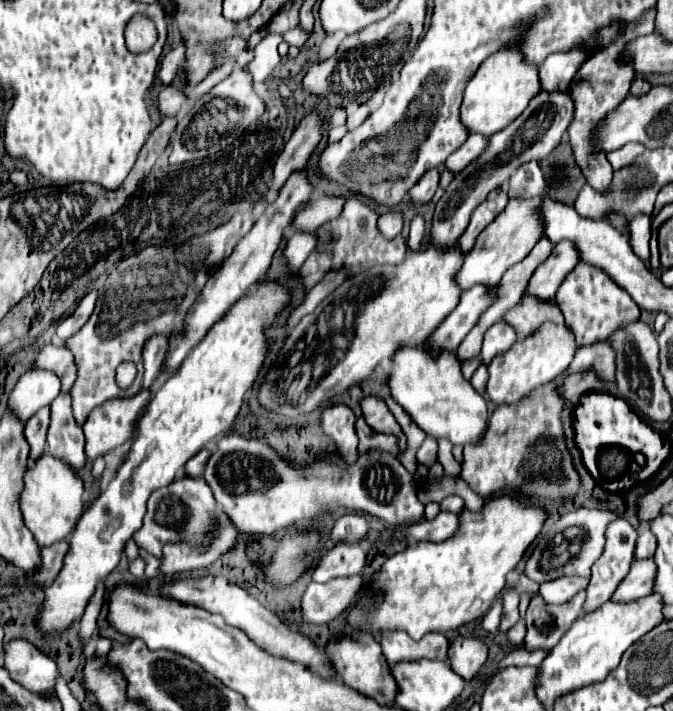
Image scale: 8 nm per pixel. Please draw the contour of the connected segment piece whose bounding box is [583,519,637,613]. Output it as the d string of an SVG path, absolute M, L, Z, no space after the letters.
M619 519L611 523L611 529L607 529L605 551L593 565L593 575L587 587L587 601L583 605L585 613L595 611L613 597L615 589L635 561L635 543L637 531L629 525L629 521Z

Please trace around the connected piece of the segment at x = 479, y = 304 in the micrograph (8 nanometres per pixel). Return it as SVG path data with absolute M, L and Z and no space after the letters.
M475 285L469 291L465 291L455 313L451 313L451 317L447 317L447 321L443 321L443 325L439 325L439 329L429 339L431 351L455 351L463 337L477 325L479 317L491 307L491 303L495 303L495 295L497 287L487 285Z

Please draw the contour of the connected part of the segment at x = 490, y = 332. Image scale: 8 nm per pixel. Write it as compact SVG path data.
M497 321L495 325L491 325L483 337L483 345L481 345L481 353L479 353L481 363L489 365L491 359L495 357L495 353L509 349L515 343L515 339L517 339L515 331L505 321Z

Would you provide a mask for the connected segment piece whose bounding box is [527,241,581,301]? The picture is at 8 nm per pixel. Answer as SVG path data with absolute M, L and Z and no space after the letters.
M559 241L553 247L551 257L547 261L543 261L543 265L539 265L539 271L533 273L527 293L531 293L533 297L539 297L541 301L553 299L559 285L567 277L567 273L571 273L571 269L575 269L575 265L579 261L581 261L579 249L575 247L575 243Z

